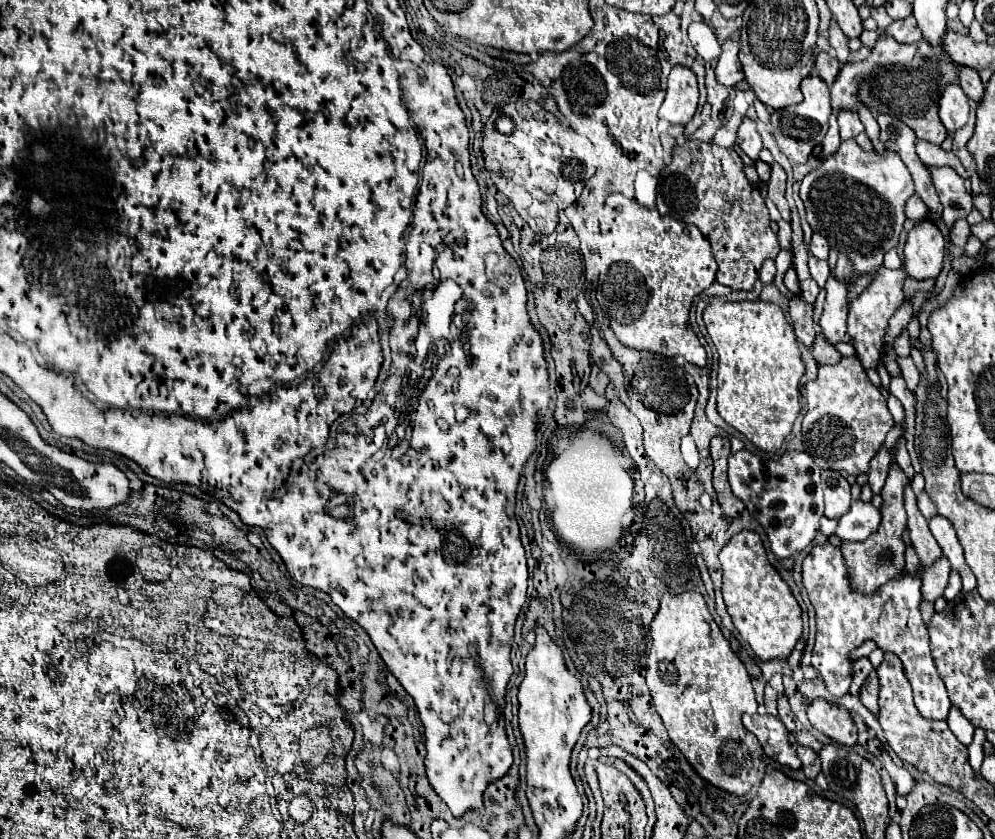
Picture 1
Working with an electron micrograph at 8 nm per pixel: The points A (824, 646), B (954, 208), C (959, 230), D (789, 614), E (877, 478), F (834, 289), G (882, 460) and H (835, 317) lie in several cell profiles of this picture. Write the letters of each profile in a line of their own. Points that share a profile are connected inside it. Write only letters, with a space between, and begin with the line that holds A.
A
B
C
D
E G
F H

